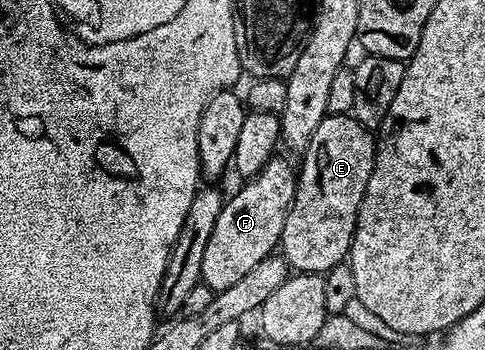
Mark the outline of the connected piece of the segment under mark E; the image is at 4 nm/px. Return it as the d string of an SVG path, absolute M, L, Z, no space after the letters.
M327 114L316 126L316 134L312 134L312 142L300 158L294 201L280 241L280 255L295 273L325 274L349 257L358 211L374 169L375 151L375 137L353 115Z

